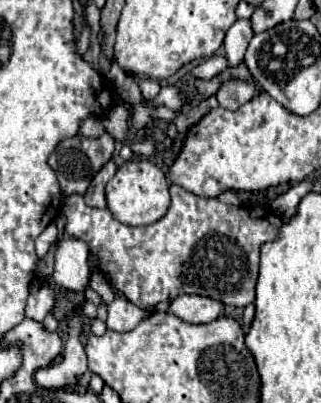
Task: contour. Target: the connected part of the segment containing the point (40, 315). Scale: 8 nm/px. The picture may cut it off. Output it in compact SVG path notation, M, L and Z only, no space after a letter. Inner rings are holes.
M41 286L39 290L33 290L27 300L27 316L41 322L49 310L53 310L57 290L53 286Z

